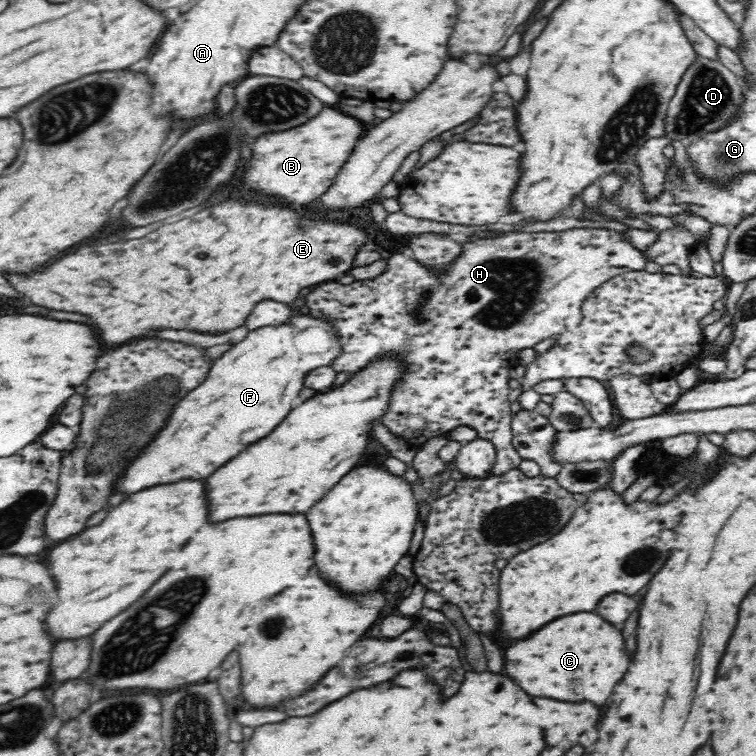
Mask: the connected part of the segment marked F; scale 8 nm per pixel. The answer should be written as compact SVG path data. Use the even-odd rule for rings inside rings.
M301 303L296 305L295 313L290 315L282 324L266 325L249 330L242 340L234 343L220 358L216 359L208 378L188 392L174 410L168 428L194 428L194 430L162 430L160 436L146 448L140 458L128 468L126 478L120 484L120 490L138 492L148 488L150 484L174 482L180 478L206 478L216 472L222 464L242 452L248 444L264 438L270 430L274 430L284 416L288 416L294 398L298 398L300 390L304 387L304 378L310 370L320 366L330 366L340 358L344 352L340 335L336 325L326 319L312 315Z

